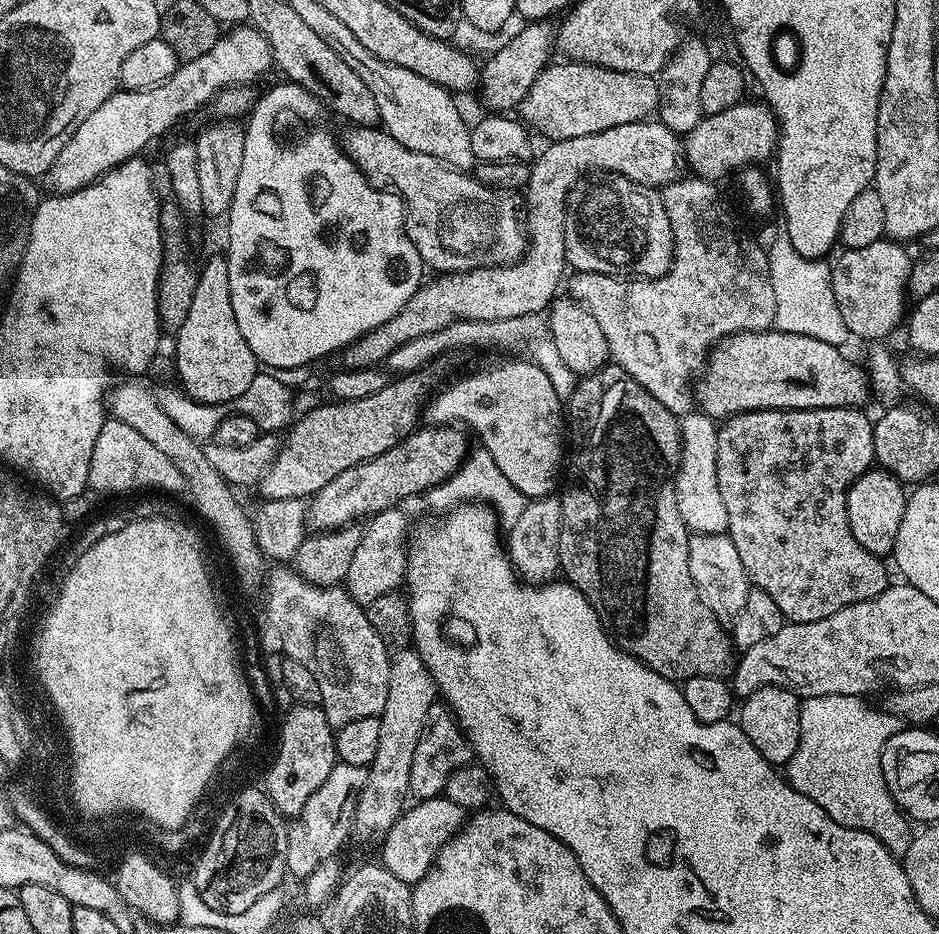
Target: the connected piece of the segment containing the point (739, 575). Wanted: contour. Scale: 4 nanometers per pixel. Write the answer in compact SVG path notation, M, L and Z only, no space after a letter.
M695 533L688 539L688 563L690 576L698 589L698 596L709 607L720 623L729 623L746 604L752 584L742 566L742 558L727 533L702 535Z

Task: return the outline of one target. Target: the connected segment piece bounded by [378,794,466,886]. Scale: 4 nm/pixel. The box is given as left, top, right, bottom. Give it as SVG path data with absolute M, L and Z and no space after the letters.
M442 794L429 800L413 803L413 805L413 808L412 805L405 807L404 811L400 813L400 817L390 826L390 830L383 834L384 845L381 846L380 857L378 857L379 863L386 870L390 870L390 874L394 874L394 878L398 878L410 886L415 886L426 875L436 860L438 850L442 850L444 843L463 828L466 819L465 812L458 806L454 806L454 802L450 802Z

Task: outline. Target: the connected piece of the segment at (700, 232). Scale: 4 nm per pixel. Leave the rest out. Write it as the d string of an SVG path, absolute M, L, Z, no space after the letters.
M677 178L671 184L664 185L662 195L664 205L666 206L666 218L670 218L670 230L674 234L674 254L672 255L672 265L670 270L664 275L659 276L656 280L641 280L639 278L617 278L607 276L606 274L598 274L597 272L576 272L573 280L569 279L566 288L569 288L571 299L576 300L586 310L590 310L590 314L594 314L594 319L598 321L598 326L602 330L602 334L606 334L606 342L608 343L609 357L622 370L626 370L626 374L630 374L632 380L638 381L646 391L654 398L658 398L658 402L662 402L662 406L666 406L666 410L673 412L676 417L682 417L687 412L693 411L694 408L694 381L704 370L704 365L708 363L708 353L720 343L726 336L733 336L739 332L767 332L775 325L776 307L774 306L774 286L772 285L772 275L770 274L770 266L768 265L768 253L765 245L760 245L758 241L751 240L742 229L736 225L736 220L732 217L732 212L728 209L726 201L720 197L720 192L715 183L710 180L701 180L699 178Z

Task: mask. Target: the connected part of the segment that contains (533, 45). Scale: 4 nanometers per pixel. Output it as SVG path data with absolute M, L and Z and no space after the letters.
M548 22L525 23L524 29L517 36L509 38L505 48L498 49L482 64L478 72L478 93L488 107L485 109L496 114L508 114L519 109L530 86L534 86L534 78L538 78L540 71L547 68L553 59L556 28L550 25Z

